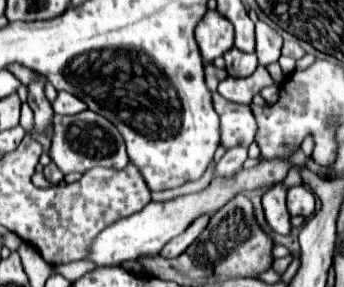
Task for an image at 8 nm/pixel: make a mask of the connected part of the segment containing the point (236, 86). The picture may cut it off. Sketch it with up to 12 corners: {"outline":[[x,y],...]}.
{"outline":[[266,67],[250,77],[226,77],[218,93],[234,103],[250,103],[272,85]]}

